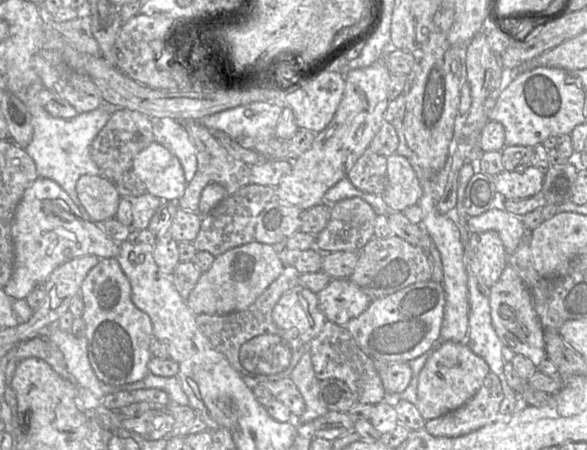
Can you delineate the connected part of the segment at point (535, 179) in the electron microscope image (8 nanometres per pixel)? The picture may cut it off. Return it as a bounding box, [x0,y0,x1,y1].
[493,166,545,200]

